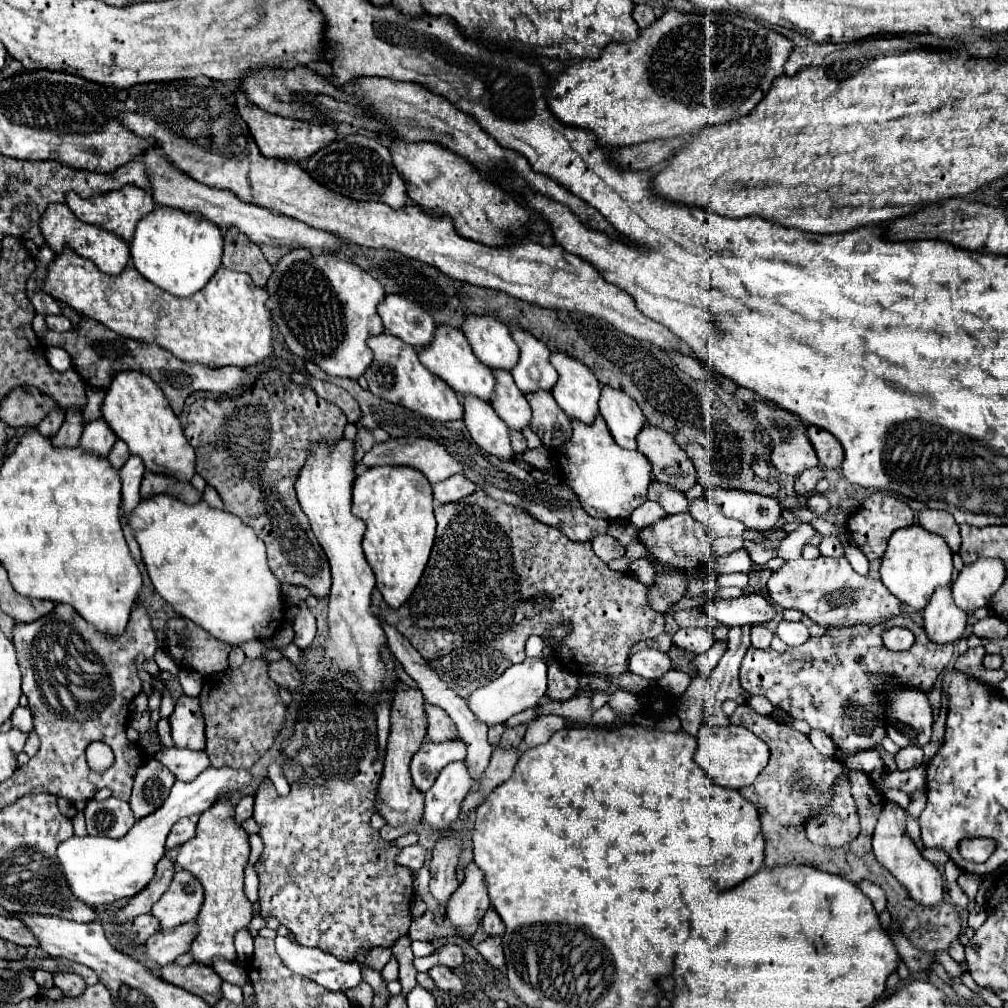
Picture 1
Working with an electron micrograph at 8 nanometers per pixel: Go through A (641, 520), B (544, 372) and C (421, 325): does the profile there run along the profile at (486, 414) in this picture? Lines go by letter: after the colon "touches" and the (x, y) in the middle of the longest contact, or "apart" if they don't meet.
A: apart
B: apart
C: apart

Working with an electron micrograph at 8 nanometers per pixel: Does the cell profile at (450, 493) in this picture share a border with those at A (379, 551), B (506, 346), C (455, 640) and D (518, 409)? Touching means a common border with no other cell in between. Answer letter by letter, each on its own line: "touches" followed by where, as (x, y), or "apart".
A: touches (432, 495)
B: apart
C: touches (457, 500)
D: apart

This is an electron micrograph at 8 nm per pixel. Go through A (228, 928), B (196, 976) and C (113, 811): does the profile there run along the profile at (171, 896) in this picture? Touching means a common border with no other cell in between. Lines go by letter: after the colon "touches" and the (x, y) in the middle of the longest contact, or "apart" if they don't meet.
A: touches (201, 886)
B: apart
C: apart

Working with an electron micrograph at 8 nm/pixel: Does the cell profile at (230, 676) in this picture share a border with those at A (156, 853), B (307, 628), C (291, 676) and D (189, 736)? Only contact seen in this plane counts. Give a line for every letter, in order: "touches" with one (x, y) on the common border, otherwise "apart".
A: touches (230, 767)
B: apart
C: touches (269, 675)
D: touches (204, 722)

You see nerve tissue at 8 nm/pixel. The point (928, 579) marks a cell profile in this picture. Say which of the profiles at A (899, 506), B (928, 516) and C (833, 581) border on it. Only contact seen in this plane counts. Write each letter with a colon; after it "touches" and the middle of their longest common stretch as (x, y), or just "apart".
A: touches (892, 534)
B: touches (937, 534)
C: touches (891, 592)

